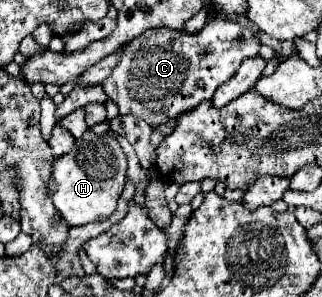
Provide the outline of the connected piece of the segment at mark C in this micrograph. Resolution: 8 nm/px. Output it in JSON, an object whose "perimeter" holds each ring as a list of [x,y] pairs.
{"perimeter":[[[210,17],[196,35],[176,29],[152,29],[126,45],[118,67],[102,85],[120,107],[120,115],[132,113],[156,127],[210,99],[236,73],[242,59],[258,55],[260,45],[250,27],[246,33],[244,27],[222,17]]]}

